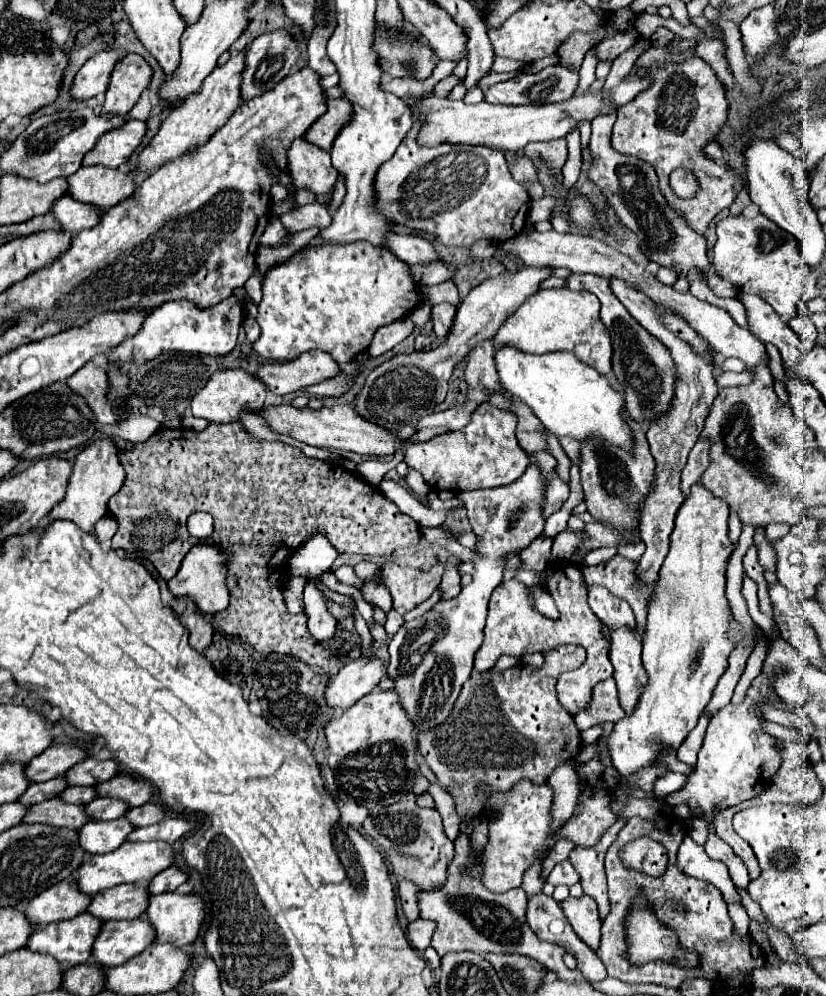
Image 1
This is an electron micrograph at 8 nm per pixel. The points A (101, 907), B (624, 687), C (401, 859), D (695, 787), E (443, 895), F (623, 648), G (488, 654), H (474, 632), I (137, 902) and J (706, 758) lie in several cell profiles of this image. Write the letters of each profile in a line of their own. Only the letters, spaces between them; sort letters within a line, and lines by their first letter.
A I
B F
C
D J
E
G
H

